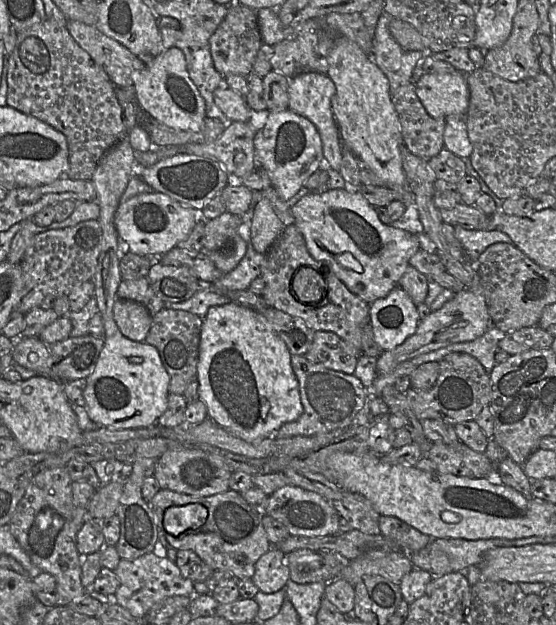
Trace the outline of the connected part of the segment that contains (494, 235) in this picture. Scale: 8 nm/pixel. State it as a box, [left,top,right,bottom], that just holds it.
[454,225,513,264]

